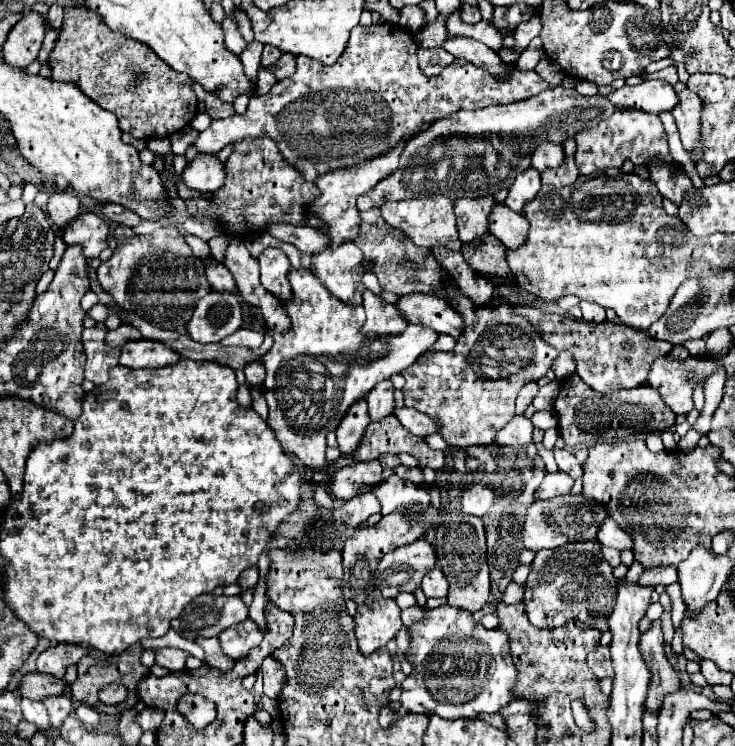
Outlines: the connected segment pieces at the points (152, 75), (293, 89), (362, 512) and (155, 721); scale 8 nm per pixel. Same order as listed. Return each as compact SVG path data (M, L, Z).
M85 6L65 8L63 28L49 56L49 68L53 80L75 82L85 96L117 116L123 132L131 132L139 140L173 136L197 114L193 80L187 74L175 72L143 42L113 34Z
M389 22L371 24L371 26L355 26L351 30L351 38L345 52L333 66L325 66L317 60L297 56L297 70L289 78L279 80L271 88L269 94L251 98L245 114L233 114L225 120L213 120L211 126L195 138L193 146L197 148L197 152L217 154L223 146L235 144L237 140L269 136L271 140L275 140L285 160L305 180L313 182L317 176L325 172L353 166L391 150L401 140L411 138L413 132L425 122L435 122L449 114L455 114L457 110L477 110L477 108L485 108L493 104L525 100L543 92L545 88L547 88L547 82L541 80L535 70L521 72L515 66L511 66L511 74L505 80L497 80L467 60L455 60L439 76L427 78L419 70L417 44L413 42L411 32Z
M373 492L355 496L353 500L345 502L341 508L333 510L333 522L343 524L347 528L359 528L367 522L371 514L377 514L381 510L379 500L375 498Z
M145 708L139 716L137 716L137 722L143 730L157 730L161 720L165 718L165 712L163 710L153 710L153 708Z

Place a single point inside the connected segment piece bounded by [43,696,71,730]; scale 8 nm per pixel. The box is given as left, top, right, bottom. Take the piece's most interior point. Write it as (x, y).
(57, 707)

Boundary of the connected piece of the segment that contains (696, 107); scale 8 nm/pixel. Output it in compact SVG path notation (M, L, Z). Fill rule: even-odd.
M683 90L677 94L679 104L671 110L677 130L681 134L681 142L685 150L693 156L701 154L701 142L699 142L699 118L701 118L701 98L693 94L691 90Z

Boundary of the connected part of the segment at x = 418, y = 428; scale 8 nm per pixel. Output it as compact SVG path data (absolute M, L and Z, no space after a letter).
M407 406L393 408L393 416L415 436L427 436L427 434L437 432L435 422L431 418L427 418L423 412L417 412L413 408L407 408Z

